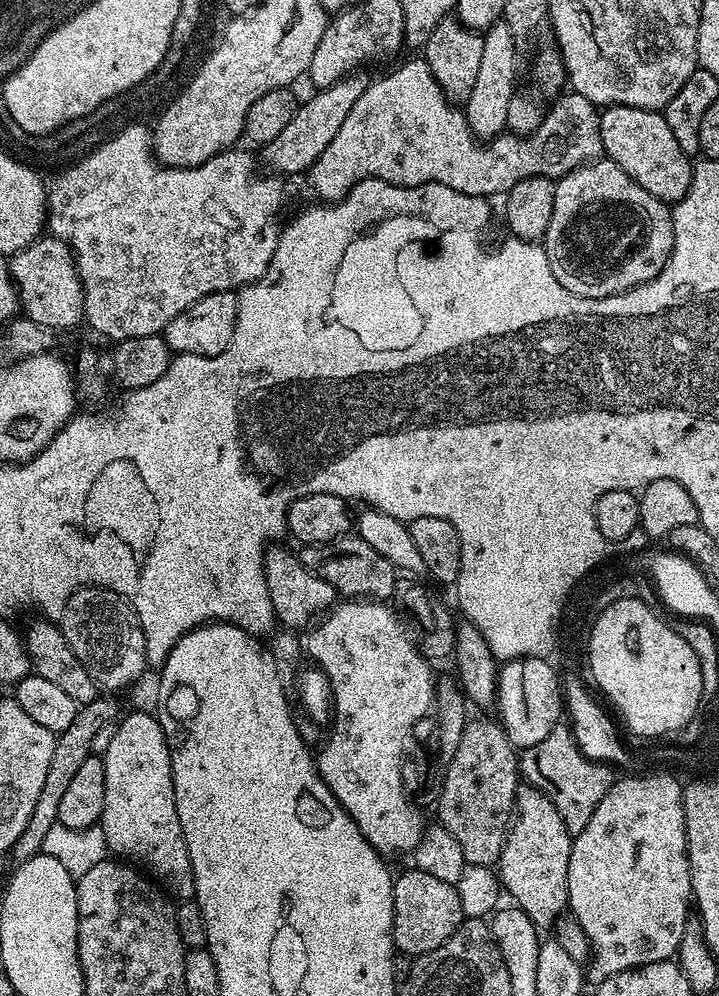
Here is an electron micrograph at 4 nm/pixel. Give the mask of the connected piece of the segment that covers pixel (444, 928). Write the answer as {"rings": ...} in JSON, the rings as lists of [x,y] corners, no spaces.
{"rings":[[[409,867],[409,872],[395,877],[392,885],[394,894],[394,918],[392,919],[392,943],[397,953],[405,952],[408,958],[425,956],[430,950],[442,946],[454,930],[464,923],[457,885],[442,882],[421,868]]]}

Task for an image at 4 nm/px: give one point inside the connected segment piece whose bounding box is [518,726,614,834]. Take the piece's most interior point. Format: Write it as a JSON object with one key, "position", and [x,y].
{"position":[557,767]}

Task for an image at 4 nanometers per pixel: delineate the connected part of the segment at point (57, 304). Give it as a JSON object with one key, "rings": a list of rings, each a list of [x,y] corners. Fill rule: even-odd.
{"rings":[[[51,234],[41,235],[21,252],[11,253],[10,267],[20,306],[27,319],[57,334],[63,334],[67,328],[84,320],[84,287],[76,272],[74,253],[66,242]]]}

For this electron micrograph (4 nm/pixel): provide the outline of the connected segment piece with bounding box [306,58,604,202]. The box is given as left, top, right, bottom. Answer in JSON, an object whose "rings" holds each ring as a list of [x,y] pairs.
{"rings":[[[416,58],[416,60],[408,60],[401,66],[397,72],[392,72],[389,76],[384,76],[381,80],[373,79],[369,83],[365,93],[358,98],[358,102],[354,102],[354,106],[350,109],[350,114],[343,119],[342,126],[339,127],[338,134],[331,139],[329,146],[323,150],[321,156],[314,161],[311,168],[306,173],[308,184],[312,187],[312,192],[316,195],[315,199],[320,202],[335,202],[348,193],[358,182],[363,180],[385,180],[388,184],[397,184],[399,188],[413,188],[419,184],[441,184],[442,186],[450,186],[450,190],[458,190],[458,194],[470,194],[471,196],[482,196],[485,198],[503,197],[514,186],[518,186],[518,182],[522,182],[531,176],[545,176],[551,180],[557,181],[561,176],[567,176],[568,173],[580,168],[583,164],[591,164],[593,160],[599,159],[603,155],[604,147],[602,146],[601,138],[601,120],[600,110],[597,105],[590,103],[590,101],[576,92],[565,93],[566,96],[561,95],[552,108],[545,111],[543,122],[539,124],[538,130],[530,136],[514,136],[511,134],[501,134],[494,139],[483,144],[476,139],[476,135],[470,130],[468,119],[464,116],[463,111],[456,112],[453,105],[450,103],[444,91],[438,86],[438,82],[434,78],[434,74],[430,74],[430,66],[423,58]]]}

